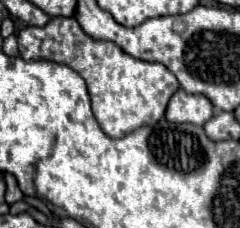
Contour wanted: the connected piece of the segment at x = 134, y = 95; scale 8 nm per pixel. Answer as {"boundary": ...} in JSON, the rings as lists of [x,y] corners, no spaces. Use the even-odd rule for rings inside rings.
{"boundary":[[[50,18],[50,22],[46,26],[26,26],[18,36],[18,48],[20,48],[20,56],[24,60],[50,60],[50,62],[56,62],[56,64],[66,64],[74,72],[78,72],[88,84],[94,116],[96,116],[100,128],[110,138],[122,138],[122,136],[126,136],[126,134],[130,134],[130,132],[134,132],[142,126],[156,124],[160,118],[164,118],[168,100],[180,88],[178,78],[164,64],[138,60],[138,58],[126,54],[124,50],[120,50],[114,42],[90,38],[80,28],[78,20],[74,20],[74,18]]]}

